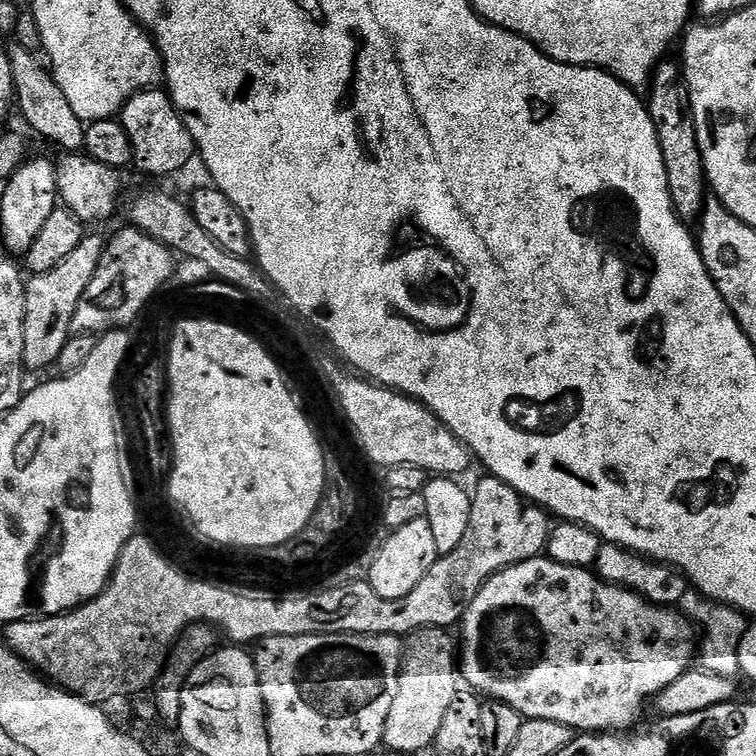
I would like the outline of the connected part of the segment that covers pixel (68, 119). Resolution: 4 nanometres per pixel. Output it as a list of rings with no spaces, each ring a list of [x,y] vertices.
[[[13,43],[8,49],[10,60],[10,70],[14,74],[14,86],[16,94],[14,97],[15,107],[20,108],[24,115],[24,120],[41,136],[44,140],[49,140],[52,144],[57,144],[68,154],[76,154],[84,146],[85,121],[79,120],[74,114],[74,109],[70,107],[70,102],[66,102],[66,94],[56,85],[52,79],[52,73],[43,63],[36,61],[37,55],[17,43]]]

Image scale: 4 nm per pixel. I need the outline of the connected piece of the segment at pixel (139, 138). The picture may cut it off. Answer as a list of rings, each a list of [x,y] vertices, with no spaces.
[[[145,90],[124,103],[118,113],[130,138],[132,158],[135,167],[140,167],[148,176],[172,176],[180,172],[194,160],[196,144],[190,130],[186,130],[184,120],[172,105],[172,98],[164,90]]]

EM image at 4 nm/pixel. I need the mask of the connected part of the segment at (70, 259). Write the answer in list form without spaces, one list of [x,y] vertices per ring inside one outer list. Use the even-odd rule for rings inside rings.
[[[85,235],[71,254],[54,266],[54,270],[32,276],[25,283],[22,330],[25,369],[52,368],[57,363],[62,348],[73,335],[72,319],[80,310],[80,296],[86,294],[86,286],[90,286],[90,278],[94,278],[94,270],[98,270],[98,262],[102,262],[105,243],[105,237]]]

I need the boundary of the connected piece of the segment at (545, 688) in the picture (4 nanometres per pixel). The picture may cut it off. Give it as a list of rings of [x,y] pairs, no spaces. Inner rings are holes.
[[[541,554],[526,562],[518,562],[501,572],[495,572],[476,592],[476,596],[464,609],[464,619],[458,625],[458,672],[471,691],[489,700],[497,700],[506,706],[514,706],[525,720],[558,722],[580,734],[624,734],[635,729],[644,716],[644,703],[651,701],[670,682],[682,678],[693,667],[698,656],[698,632],[687,616],[676,608],[659,608],[629,588],[619,588],[601,580],[595,571],[574,566],[562,566]]]

